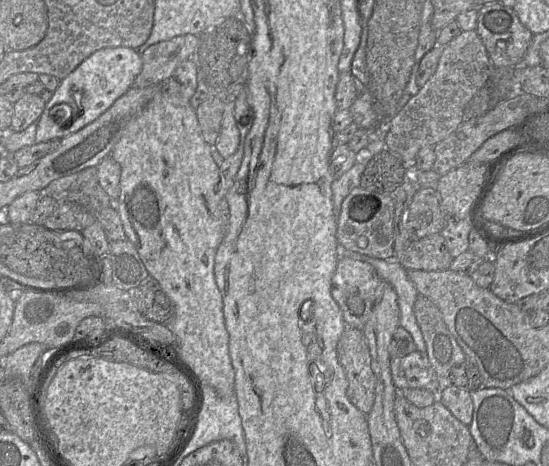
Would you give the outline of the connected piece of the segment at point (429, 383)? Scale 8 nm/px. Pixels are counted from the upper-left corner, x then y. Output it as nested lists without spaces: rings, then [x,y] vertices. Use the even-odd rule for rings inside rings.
[[[419,350],[401,358],[391,358],[390,368],[397,390],[425,389],[436,396],[436,401],[442,391],[452,385],[449,376],[439,377],[436,374],[427,353]]]

